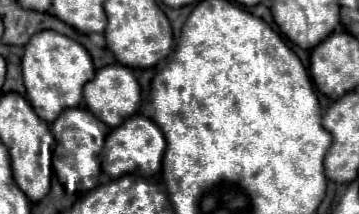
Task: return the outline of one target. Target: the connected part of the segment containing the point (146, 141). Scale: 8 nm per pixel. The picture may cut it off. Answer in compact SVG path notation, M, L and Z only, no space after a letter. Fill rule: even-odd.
M140 114L132 116L118 128L110 130L102 150L102 170L110 178L120 178L124 174L136 174L140 178L148 178L160 170L164 148L166 148L166 142L160 128L146 116L140 116Z

